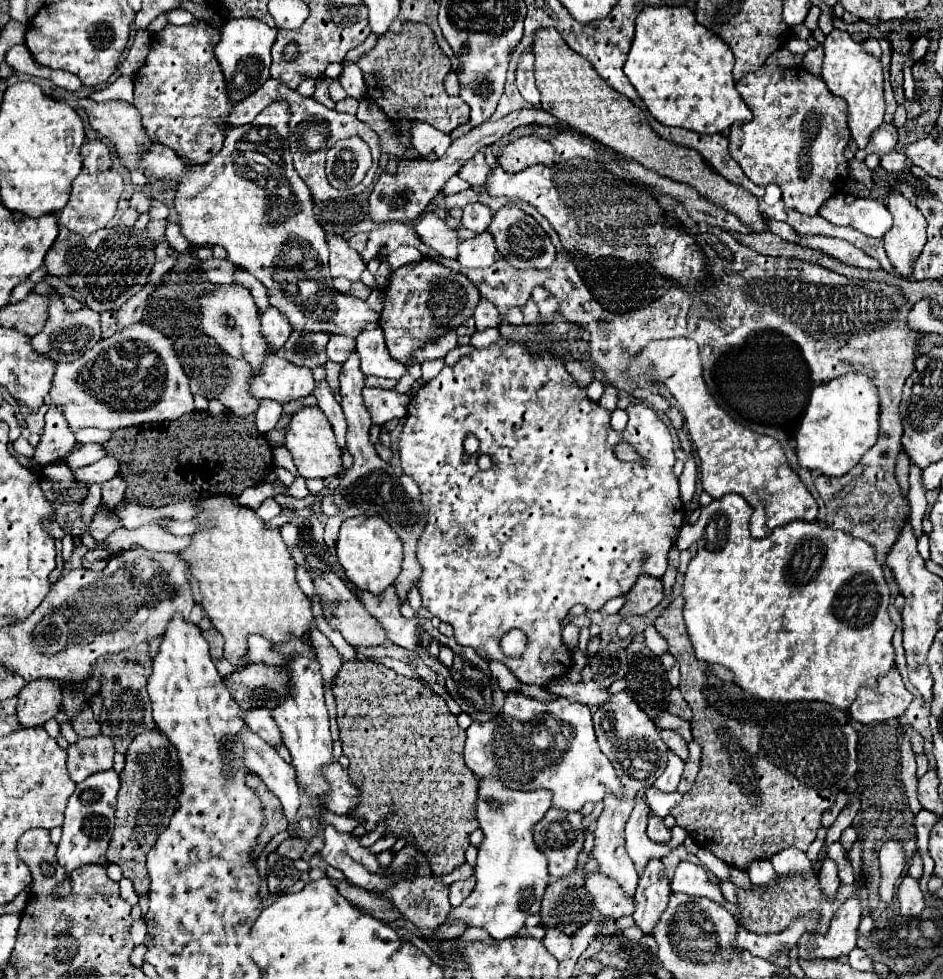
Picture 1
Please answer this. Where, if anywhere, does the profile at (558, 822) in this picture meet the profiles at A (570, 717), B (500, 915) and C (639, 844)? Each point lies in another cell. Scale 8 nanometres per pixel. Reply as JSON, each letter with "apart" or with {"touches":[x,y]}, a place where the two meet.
{"A":{"touches":[563,809]},"B":{"touches":[537,844]},"C":"apart"}

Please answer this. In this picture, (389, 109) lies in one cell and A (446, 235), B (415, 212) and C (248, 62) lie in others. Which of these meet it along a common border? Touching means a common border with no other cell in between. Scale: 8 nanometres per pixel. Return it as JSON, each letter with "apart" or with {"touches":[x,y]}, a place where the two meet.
{"A":"apart","B":{"touches":[399,165]},"C":"apart"}

